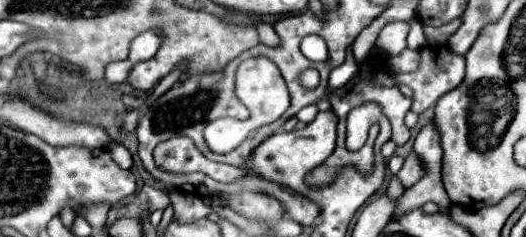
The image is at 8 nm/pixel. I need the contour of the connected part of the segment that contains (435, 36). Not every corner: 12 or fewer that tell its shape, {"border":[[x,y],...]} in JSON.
{"border":[[462,17],[438,28],[423,26],[428,43],[445,43]]}

